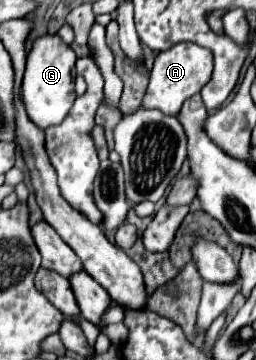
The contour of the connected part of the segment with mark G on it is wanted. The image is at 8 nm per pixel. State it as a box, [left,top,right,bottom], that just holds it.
[22,34,76,130]

